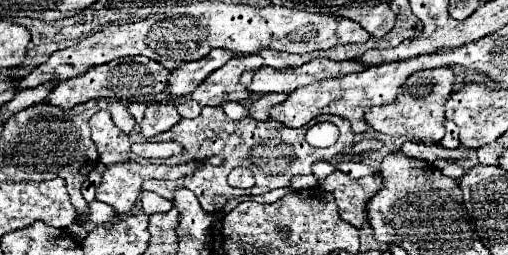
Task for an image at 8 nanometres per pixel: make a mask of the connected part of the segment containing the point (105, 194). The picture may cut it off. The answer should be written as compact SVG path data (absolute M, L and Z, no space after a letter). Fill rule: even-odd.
M135 162L109 166L97 188L97 200L115 208L117 214L127 214L147 178L157 176L159 166L139 166Z

